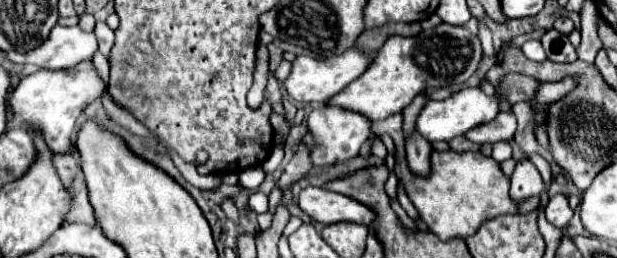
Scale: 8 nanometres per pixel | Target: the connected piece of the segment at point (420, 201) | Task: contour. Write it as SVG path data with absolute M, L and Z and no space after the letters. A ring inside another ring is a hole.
M401 113L389 116L385 120L375 121L371 124L373 134L389 134L397 146L397 164L395 172L403 180L405 190L413 206L417 208L421 220L429 226L433 234L439 236L439 240L447 242L451 238L467 238L473 236L481 224L487 222L487 218L495 218L501 214L517 214L517 212L529 212L533 210L539 200L529 198L521 206L513 206L509 198L509 178L501 172L499 164L493 158L483 156L481 152L431 152L431 176L429 178L415 178L405 162L405 138L402 126L403 117Z

